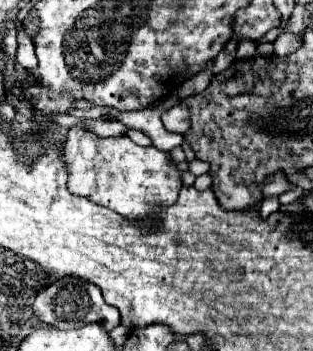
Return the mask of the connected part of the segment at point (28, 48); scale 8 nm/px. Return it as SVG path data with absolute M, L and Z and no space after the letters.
M21 29L19 37L19 51L17 51L17 63L25 69L25 71L35 71L37 69L37 55L35 55L35 47L33 41L29 37L25 37L25 31Z

